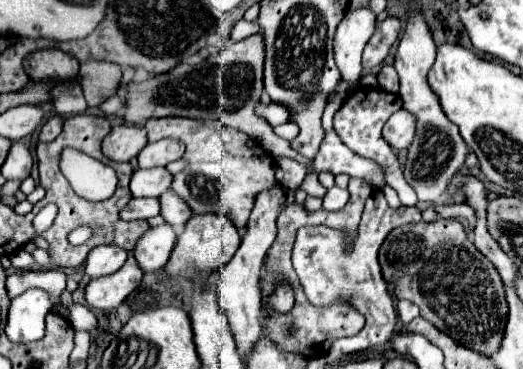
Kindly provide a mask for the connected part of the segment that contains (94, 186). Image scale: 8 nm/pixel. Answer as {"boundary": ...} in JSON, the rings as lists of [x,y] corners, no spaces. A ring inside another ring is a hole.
{"boundary":[[[65,148],[61,152],[61,172],[73,190],[87,200],[107,200],[117,186],[113,168],[75,148]]]}

